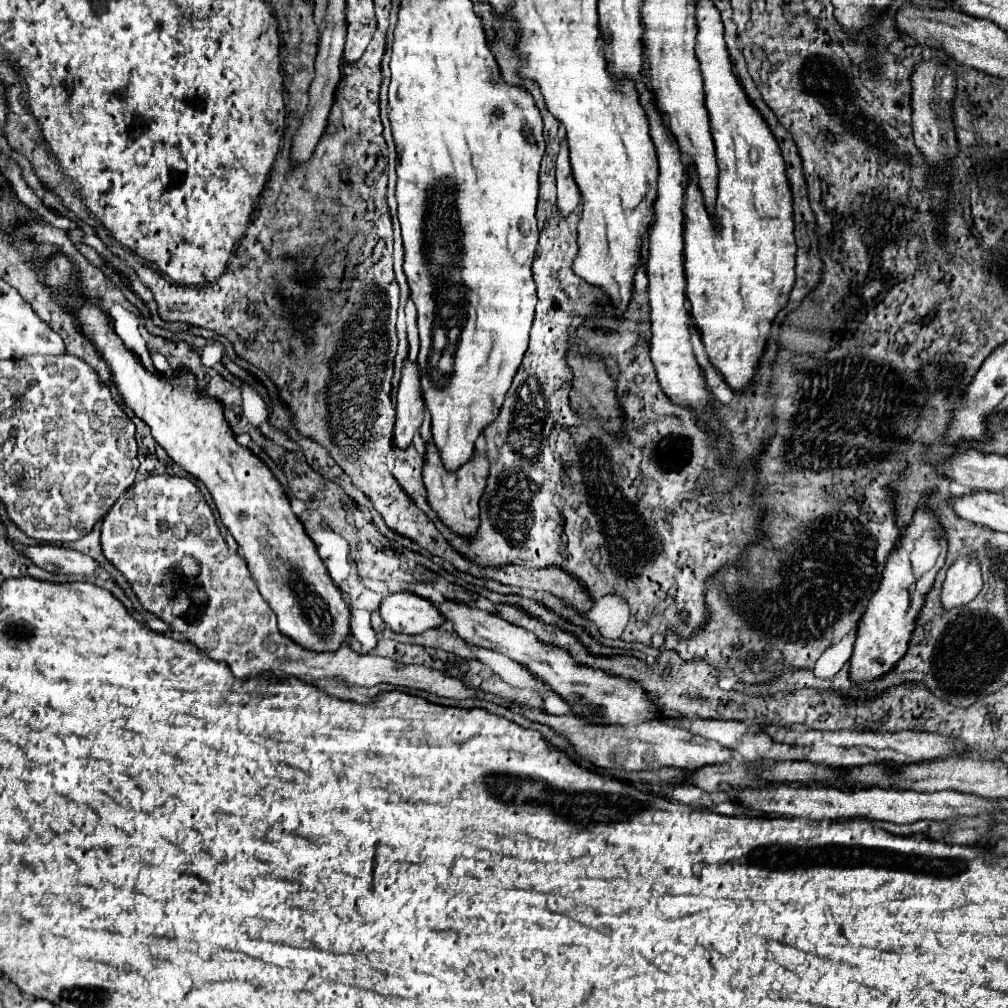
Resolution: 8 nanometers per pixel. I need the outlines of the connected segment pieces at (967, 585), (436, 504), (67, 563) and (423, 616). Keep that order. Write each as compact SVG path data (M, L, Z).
M968 554L968 556L960 556L948 568L940 600L942 600L942 606L950 610L972 602L980 590L982 590L980 562L972 554Z
M434 444L428 446L426 458L424 458L424 484L428 492L428 504L438 514L444 526L448 526L450 532L462 536L462 538L474 538L478 526L480 526L480 496L484 494L486 480L488 480L488 460L474 454L474 458L464 464L456 472L446 472L440 460L440 454Z
M28 546L22 550L26 558L30 558L38 568L44 568L46 572L54 574L76 574L76 576L88 576L98 570L98 564L90 560L88 556L60 548L60 546Z
M408 592L384 598L380 602L380 618L390 630L402 634L422 634L444 622L444 616L428 600Z

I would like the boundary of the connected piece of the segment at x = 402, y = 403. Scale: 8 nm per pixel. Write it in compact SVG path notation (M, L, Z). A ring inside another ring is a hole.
M404 362L402 380L398 388L398 406L394 422L394 444L406 450L424 422L424 400L420 398L420 376L416 364Z

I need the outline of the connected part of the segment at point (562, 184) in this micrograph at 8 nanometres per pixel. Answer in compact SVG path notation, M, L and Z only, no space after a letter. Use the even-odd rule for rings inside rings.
M566 140L560 144L558 160L556 160L556 186L558 186L558 212L562 218L572 214L580 204L580 190L574 182L570 160L568 160L568 144Z

